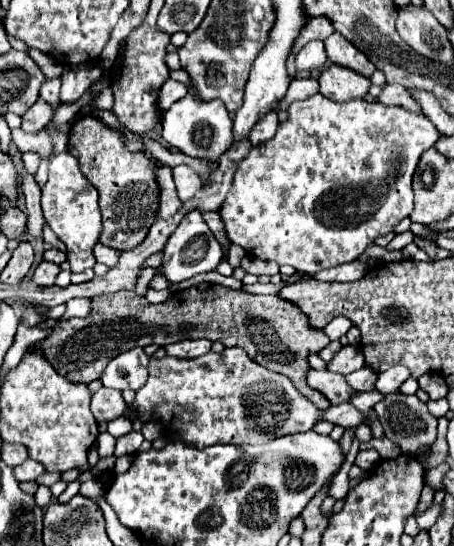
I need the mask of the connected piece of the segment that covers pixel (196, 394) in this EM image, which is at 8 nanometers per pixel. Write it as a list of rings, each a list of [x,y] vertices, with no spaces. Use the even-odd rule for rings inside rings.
[[[239,347],[225,349],[223,353],[207,353],[197,359],[151,359],[149,379],[137,391],[135,401],[127,413],[139,411],[141,419],[169,425],[179,433],[179,441],[197,445],[199,449],[215,443],[257,443],[281,435],[309,431],[319,421],[329,421],[341,427],[357,427],[363,415],[351,405],[333,405],[327,411],[315,409],[293,383],[275,371],[251,361]],[[259,385],[261,387],[253,387]]]

